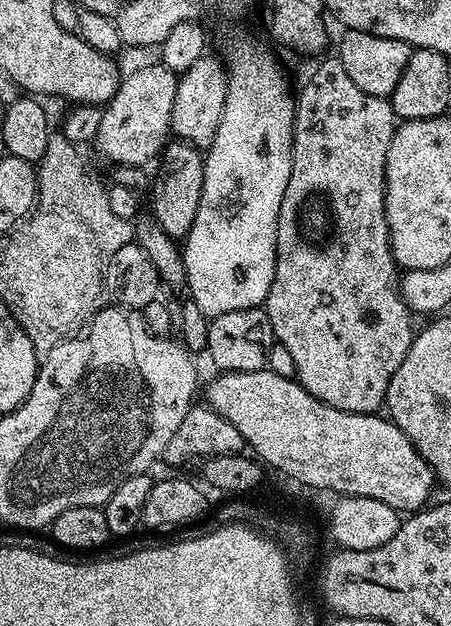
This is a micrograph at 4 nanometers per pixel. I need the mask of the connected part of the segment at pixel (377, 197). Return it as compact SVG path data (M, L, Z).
M336 57L323 58L318 68L310 75L310 80L296 95L294 109L294 148L292 149L292 173L288 177L288 189L284 189L284 201L280 205L280 217L276 229L276 269L274 284L268 289L268 297L264 304L268 313L268 321L272 321L272 329L277 342L292 353L294 373L298 383L312 397L316 397L324 405L332 405L332 409L340 409L348 413L368 415L377 412L385 404L388 385L392 381L392 373L400 369L400 361L408 357L408 349L416 334L415 320L407 303L402 299L399 287L400 268L394 262L394 254L390 248L390 234L386 220L386 162L388 161L388 145L392 145L392 137L396 126L396 116L389 98L381 99L372 93L364 93L360 85L355 85L344 65Z

